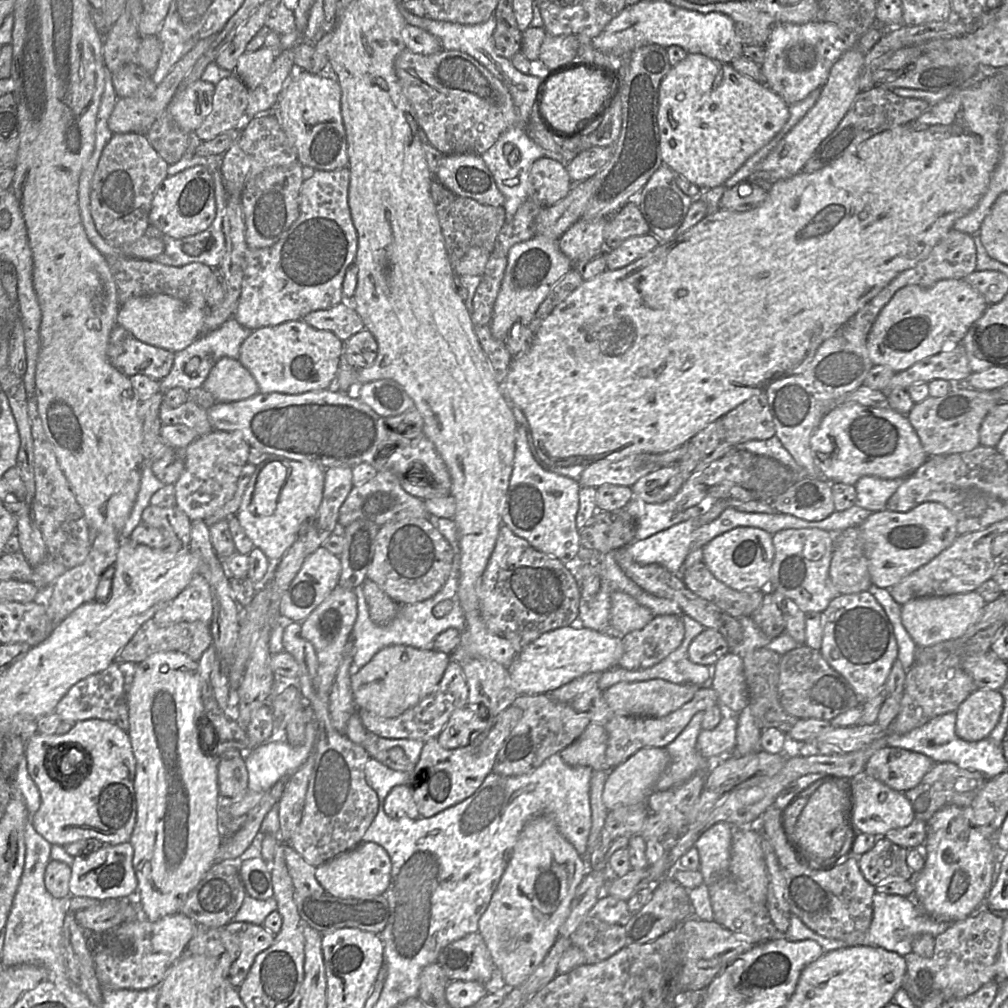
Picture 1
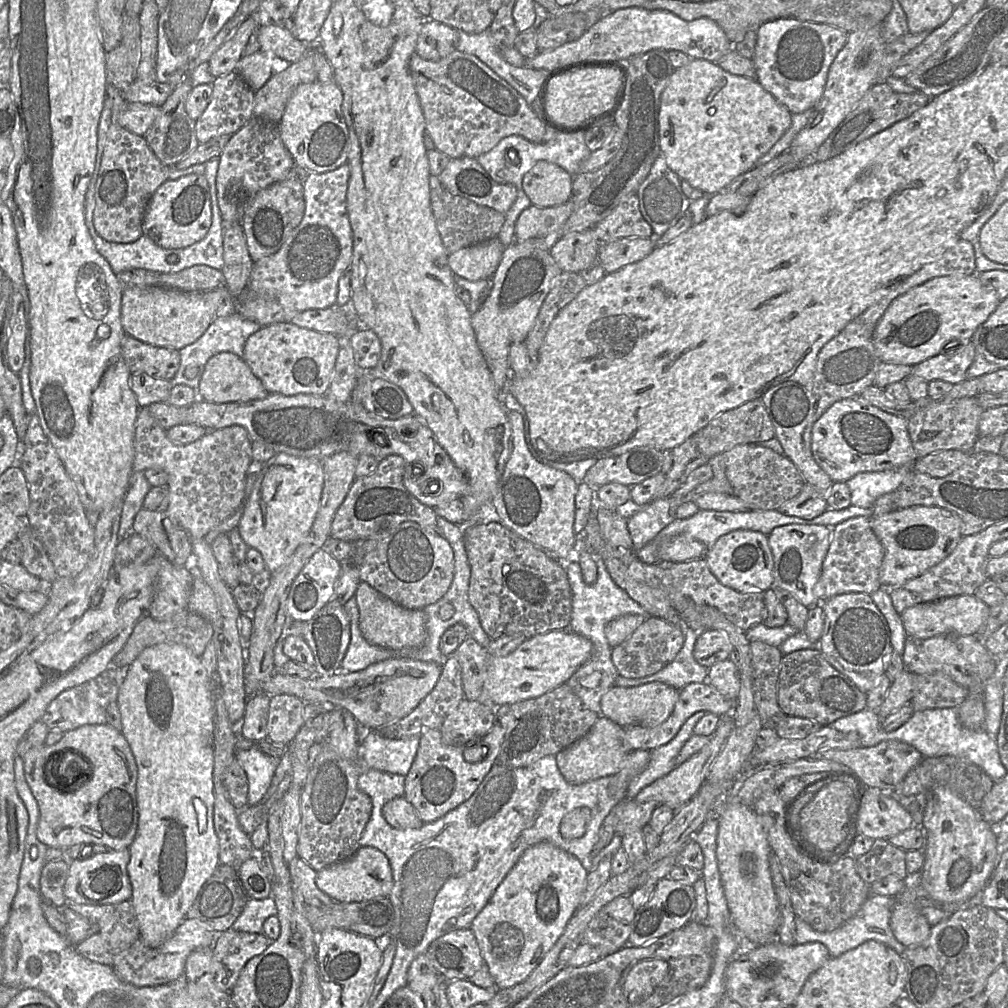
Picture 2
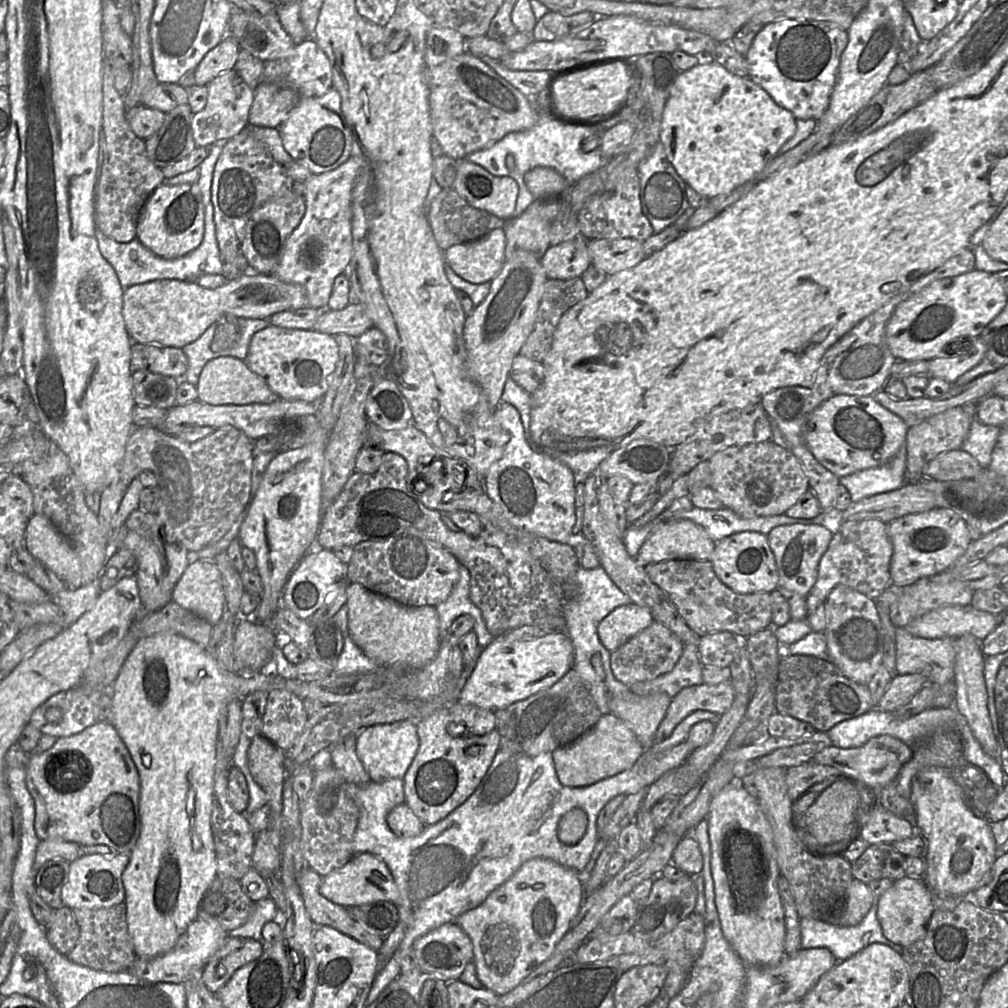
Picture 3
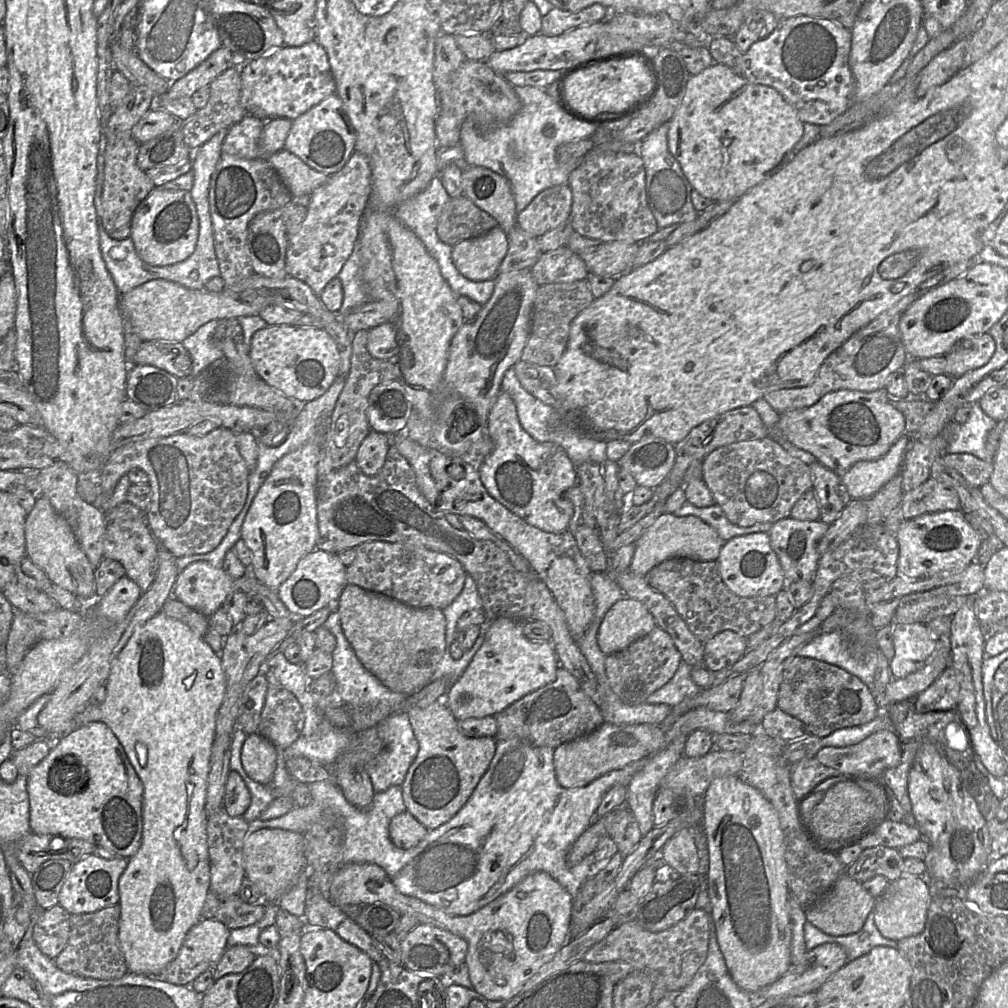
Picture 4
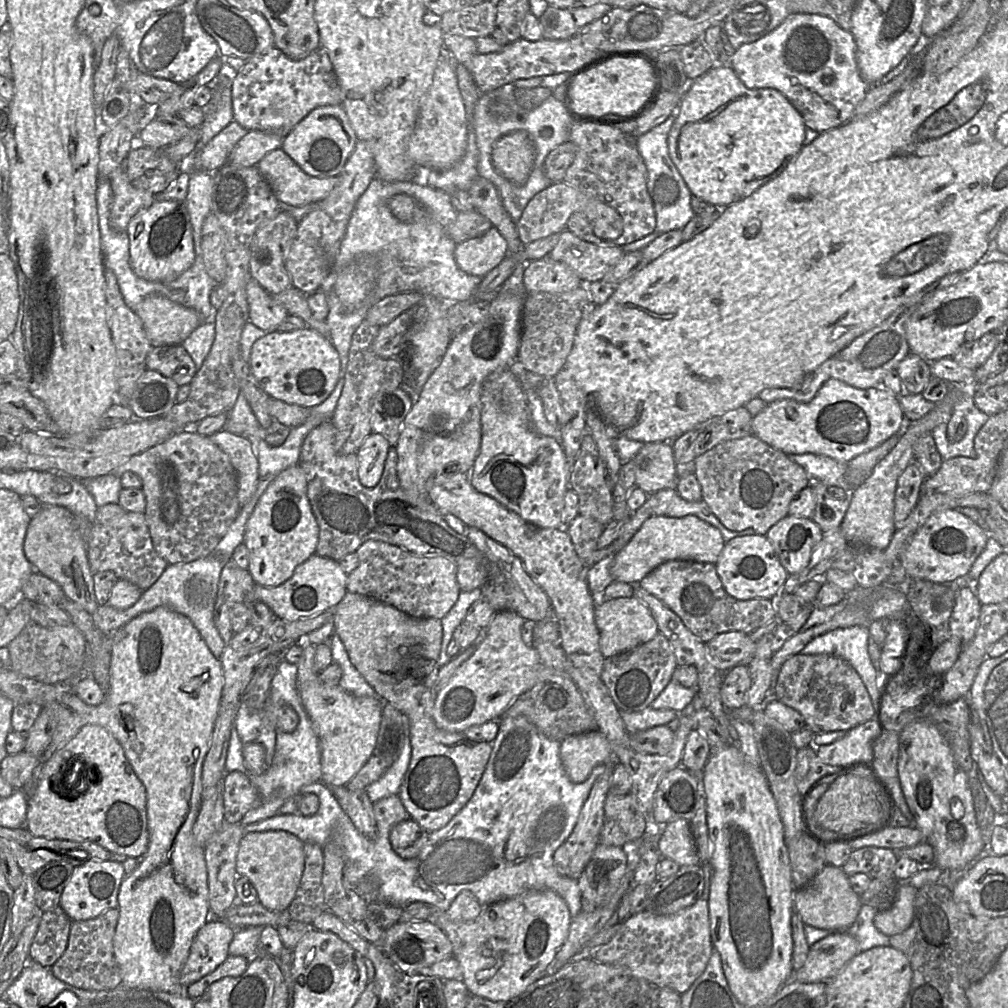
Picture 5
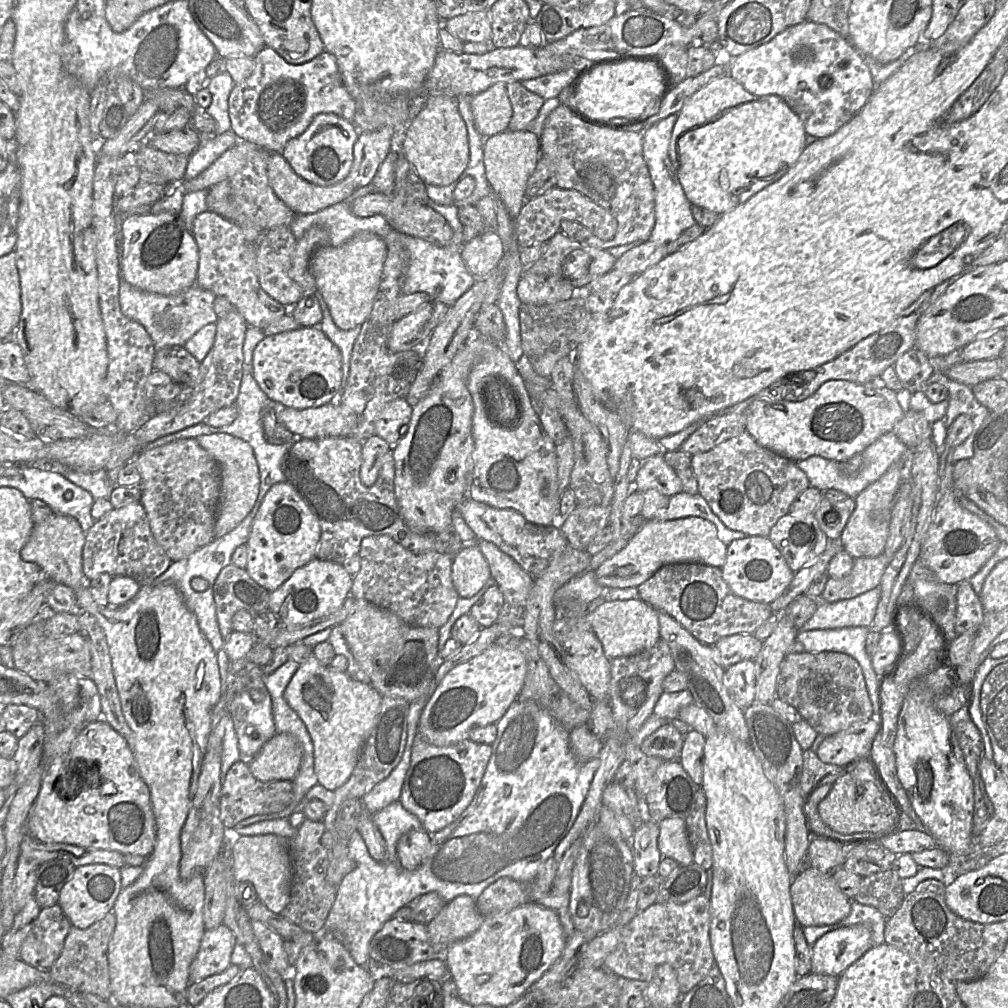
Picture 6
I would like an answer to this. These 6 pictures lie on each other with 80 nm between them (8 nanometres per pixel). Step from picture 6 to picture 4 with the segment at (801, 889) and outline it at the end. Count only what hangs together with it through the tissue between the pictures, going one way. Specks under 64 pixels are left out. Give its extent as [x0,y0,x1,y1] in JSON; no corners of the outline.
[806,873,876,935]

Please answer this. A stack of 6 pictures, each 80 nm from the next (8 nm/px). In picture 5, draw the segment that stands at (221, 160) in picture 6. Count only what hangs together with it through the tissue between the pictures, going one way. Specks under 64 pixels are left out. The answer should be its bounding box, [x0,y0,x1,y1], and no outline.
[227,131,283,166]

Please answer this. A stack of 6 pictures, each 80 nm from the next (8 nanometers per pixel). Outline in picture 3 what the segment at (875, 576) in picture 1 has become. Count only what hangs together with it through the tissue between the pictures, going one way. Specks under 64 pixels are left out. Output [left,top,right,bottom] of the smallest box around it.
[887,507,973,586]

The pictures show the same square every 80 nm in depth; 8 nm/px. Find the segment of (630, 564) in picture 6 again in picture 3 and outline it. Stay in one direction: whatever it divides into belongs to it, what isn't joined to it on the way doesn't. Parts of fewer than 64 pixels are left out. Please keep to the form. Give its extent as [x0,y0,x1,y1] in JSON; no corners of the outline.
[636,519,716,567]

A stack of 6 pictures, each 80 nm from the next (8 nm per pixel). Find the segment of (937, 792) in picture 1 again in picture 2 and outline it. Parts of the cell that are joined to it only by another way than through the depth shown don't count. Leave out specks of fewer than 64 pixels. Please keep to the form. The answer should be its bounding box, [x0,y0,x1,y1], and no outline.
[889,755,994,826]

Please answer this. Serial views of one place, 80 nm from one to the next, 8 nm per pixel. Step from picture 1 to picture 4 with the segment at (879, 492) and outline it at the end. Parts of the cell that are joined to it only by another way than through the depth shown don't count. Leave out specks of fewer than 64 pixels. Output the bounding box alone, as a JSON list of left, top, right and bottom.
[839,434,911,499]

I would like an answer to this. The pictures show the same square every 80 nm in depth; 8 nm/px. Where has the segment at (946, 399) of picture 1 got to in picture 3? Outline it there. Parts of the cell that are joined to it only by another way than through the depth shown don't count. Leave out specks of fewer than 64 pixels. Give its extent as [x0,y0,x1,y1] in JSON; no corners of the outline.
[906,406,972,483]

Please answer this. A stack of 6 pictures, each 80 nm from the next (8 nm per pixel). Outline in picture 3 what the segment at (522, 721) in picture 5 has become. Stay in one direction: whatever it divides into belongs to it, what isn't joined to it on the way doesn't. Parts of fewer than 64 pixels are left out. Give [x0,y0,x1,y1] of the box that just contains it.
[347,741,693,950]

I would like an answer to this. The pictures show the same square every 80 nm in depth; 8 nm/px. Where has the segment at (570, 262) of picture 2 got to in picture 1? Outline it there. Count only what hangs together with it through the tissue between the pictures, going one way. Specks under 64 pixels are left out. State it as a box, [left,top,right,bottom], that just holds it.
[557,219,607,263]

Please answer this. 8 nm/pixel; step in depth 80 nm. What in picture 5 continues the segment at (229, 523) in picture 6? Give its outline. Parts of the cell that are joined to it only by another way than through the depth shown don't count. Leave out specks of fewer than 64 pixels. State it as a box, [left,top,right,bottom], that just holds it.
[209,429,259,508]

